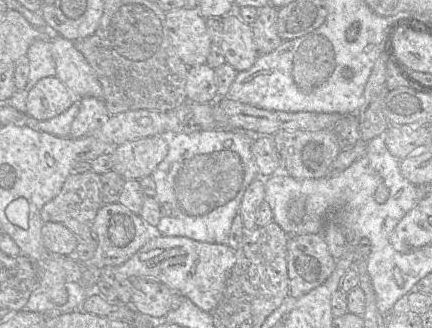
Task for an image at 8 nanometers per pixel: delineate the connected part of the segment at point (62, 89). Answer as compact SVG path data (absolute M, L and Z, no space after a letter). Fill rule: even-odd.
M56 76L40 79L28 92L26 114L44 121L65 112L77 99Z

